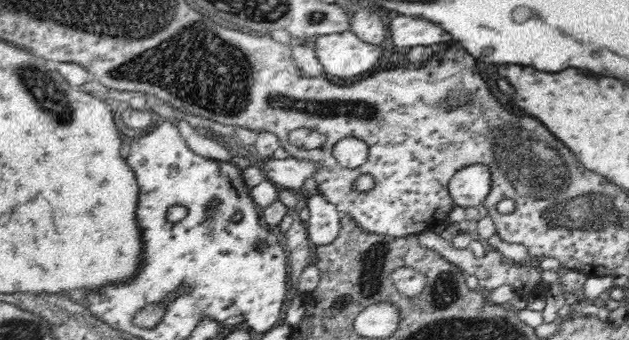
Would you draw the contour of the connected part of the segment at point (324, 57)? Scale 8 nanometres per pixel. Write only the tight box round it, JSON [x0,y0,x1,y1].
[311,31,383,79]

